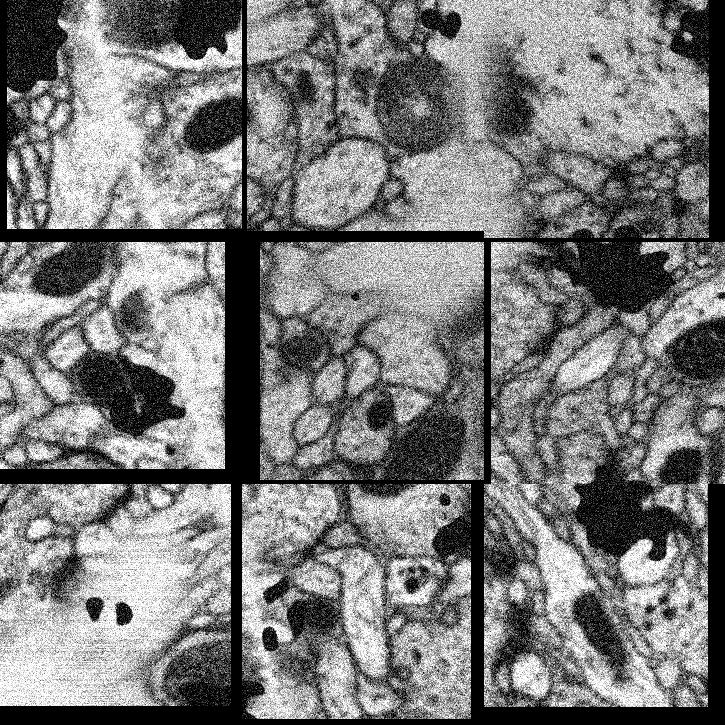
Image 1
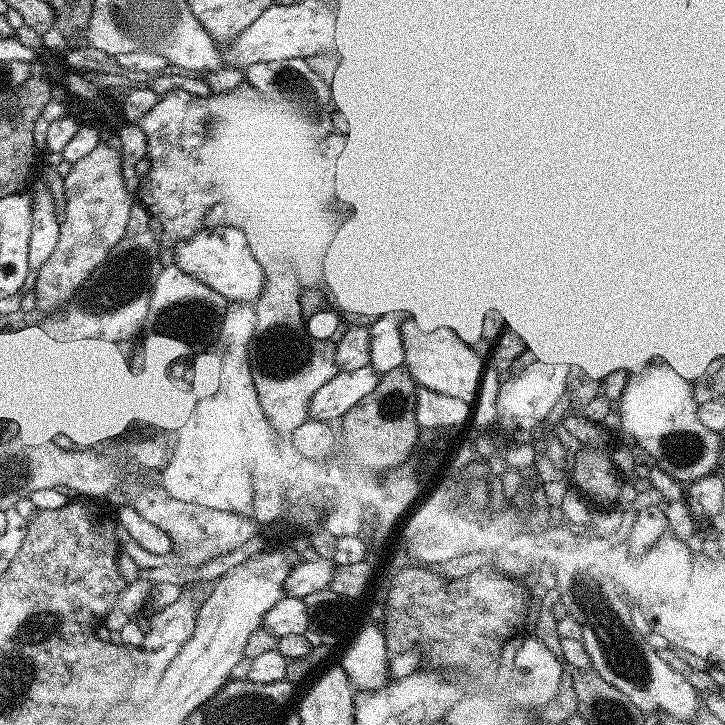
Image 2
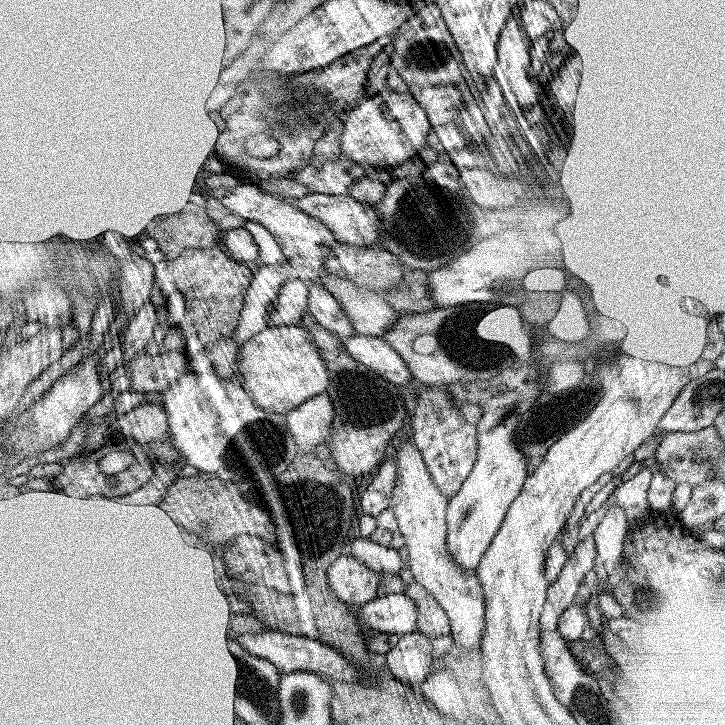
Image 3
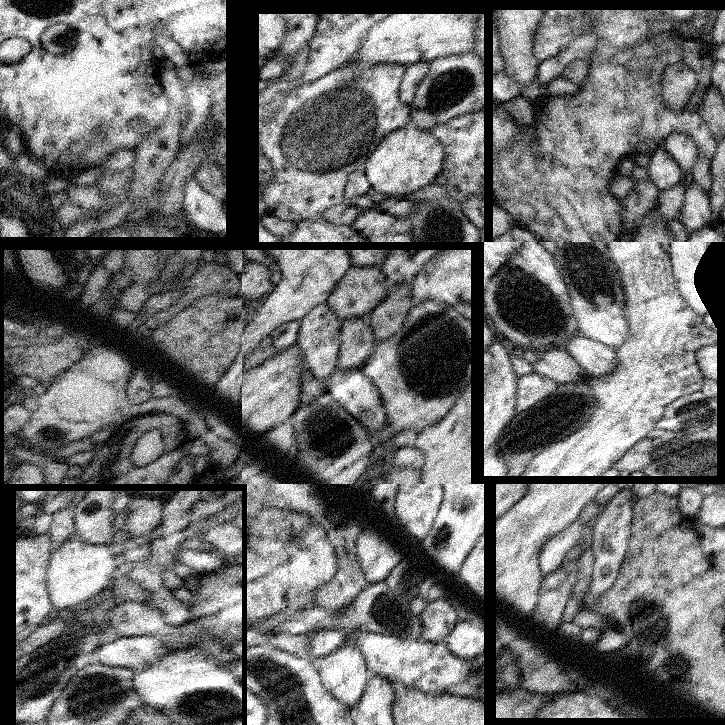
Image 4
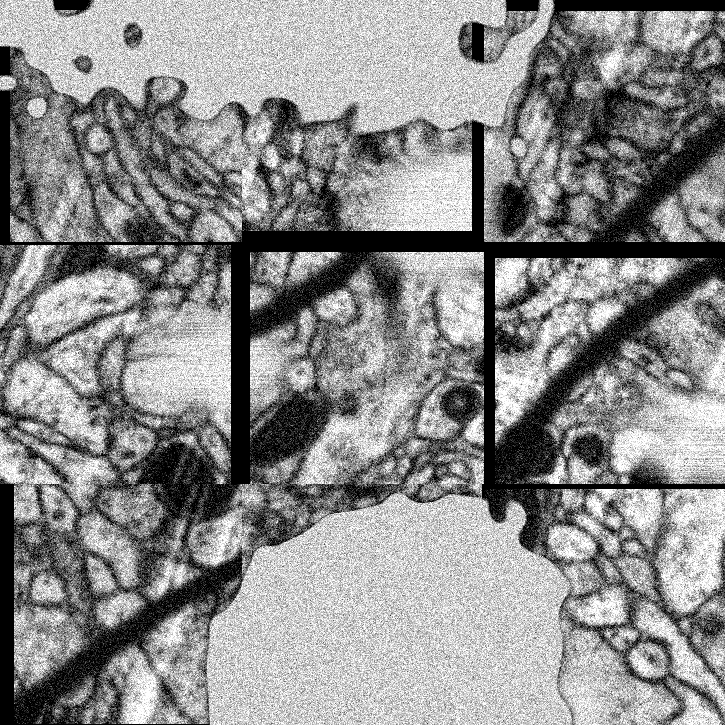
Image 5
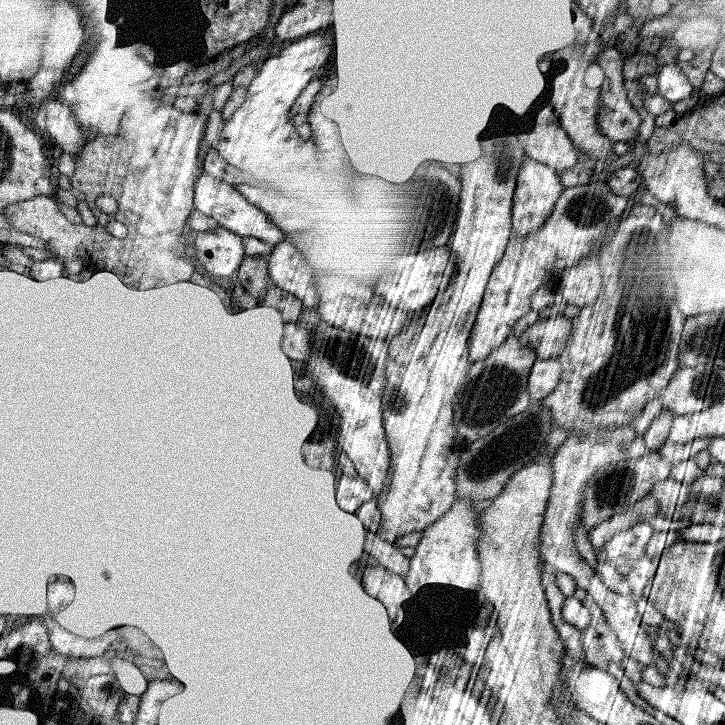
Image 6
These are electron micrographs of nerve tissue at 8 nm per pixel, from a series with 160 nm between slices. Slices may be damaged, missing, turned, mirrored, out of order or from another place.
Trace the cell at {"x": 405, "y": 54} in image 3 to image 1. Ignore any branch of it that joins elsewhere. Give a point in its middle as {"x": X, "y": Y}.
{"x": 310, "y": 83}

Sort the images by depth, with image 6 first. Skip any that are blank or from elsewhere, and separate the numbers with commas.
6, 5, 3, 4, 2, 1

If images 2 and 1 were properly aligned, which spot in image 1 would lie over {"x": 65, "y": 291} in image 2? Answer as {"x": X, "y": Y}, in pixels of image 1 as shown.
{"x": 35, "y": 264}

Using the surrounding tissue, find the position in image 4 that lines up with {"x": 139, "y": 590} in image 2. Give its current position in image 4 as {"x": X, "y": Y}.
{"x": 564, "y": 592}

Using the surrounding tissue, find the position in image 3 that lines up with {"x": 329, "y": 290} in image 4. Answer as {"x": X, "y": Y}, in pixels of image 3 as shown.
{"x": 340, "y": 270}

